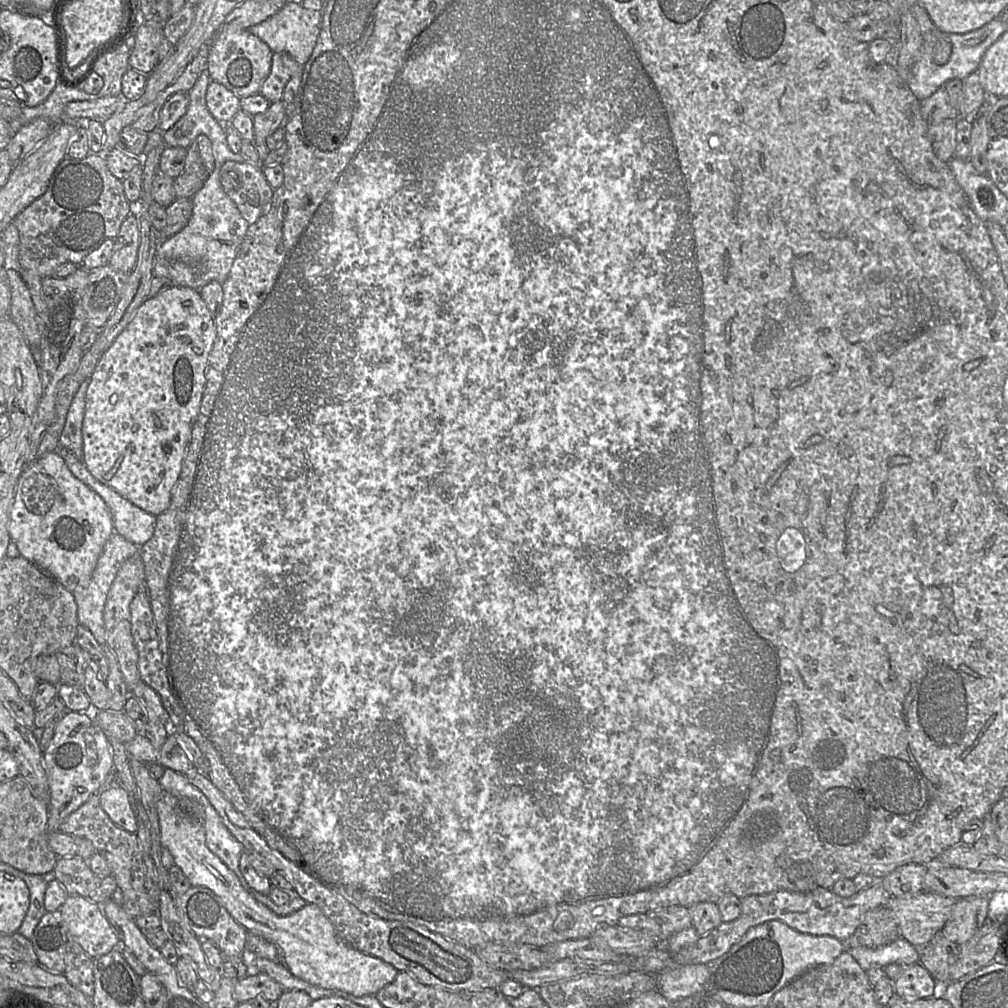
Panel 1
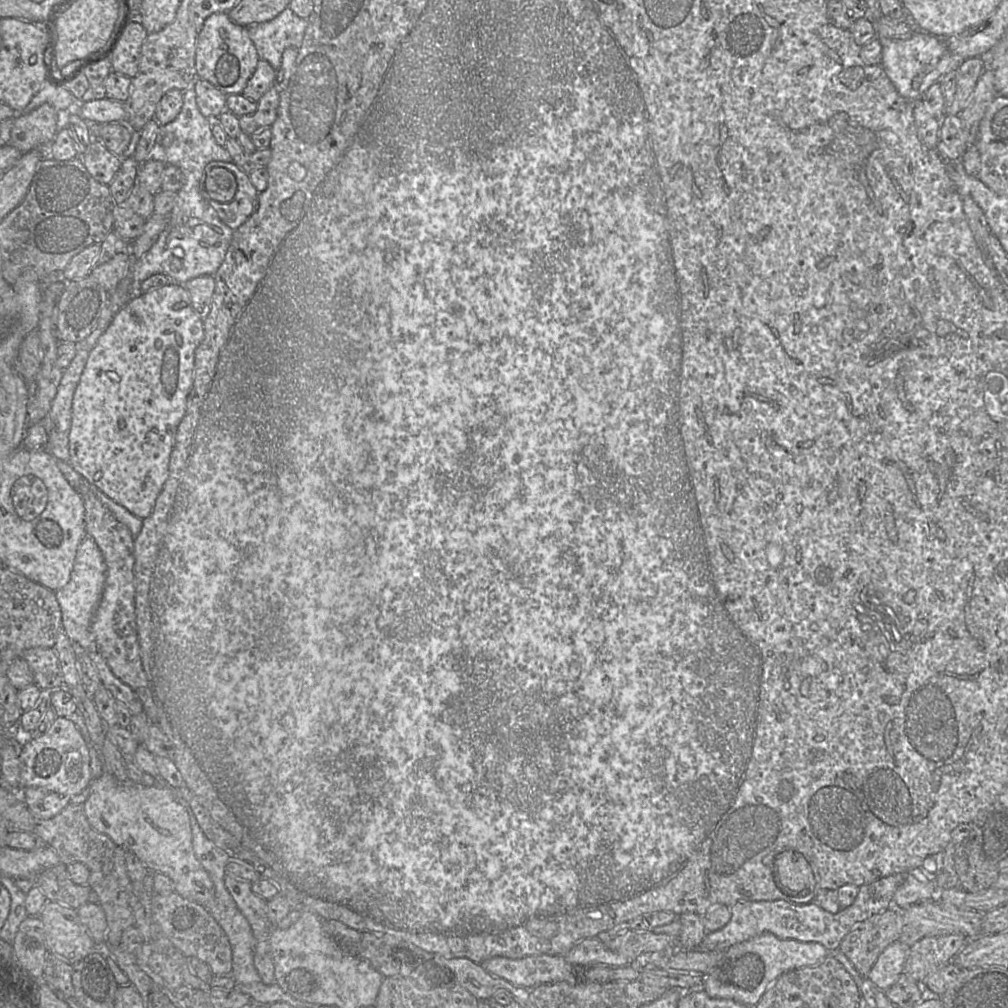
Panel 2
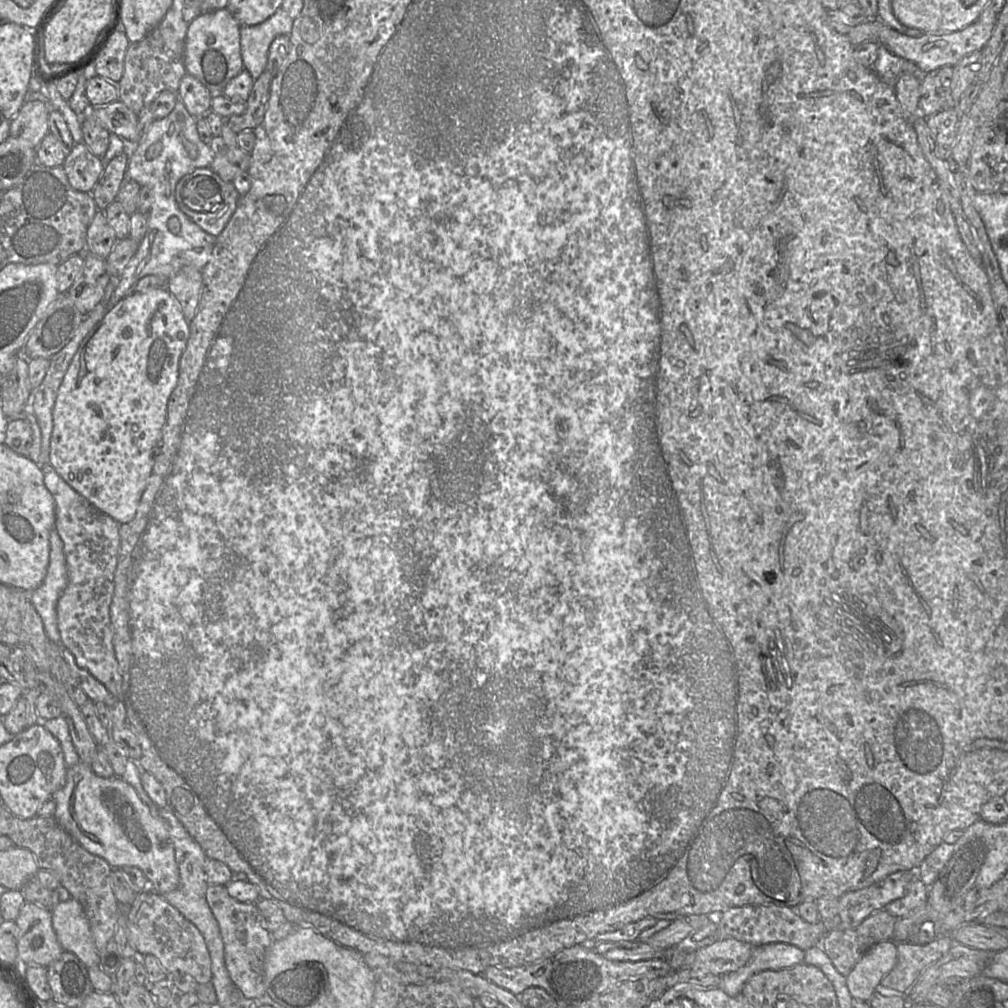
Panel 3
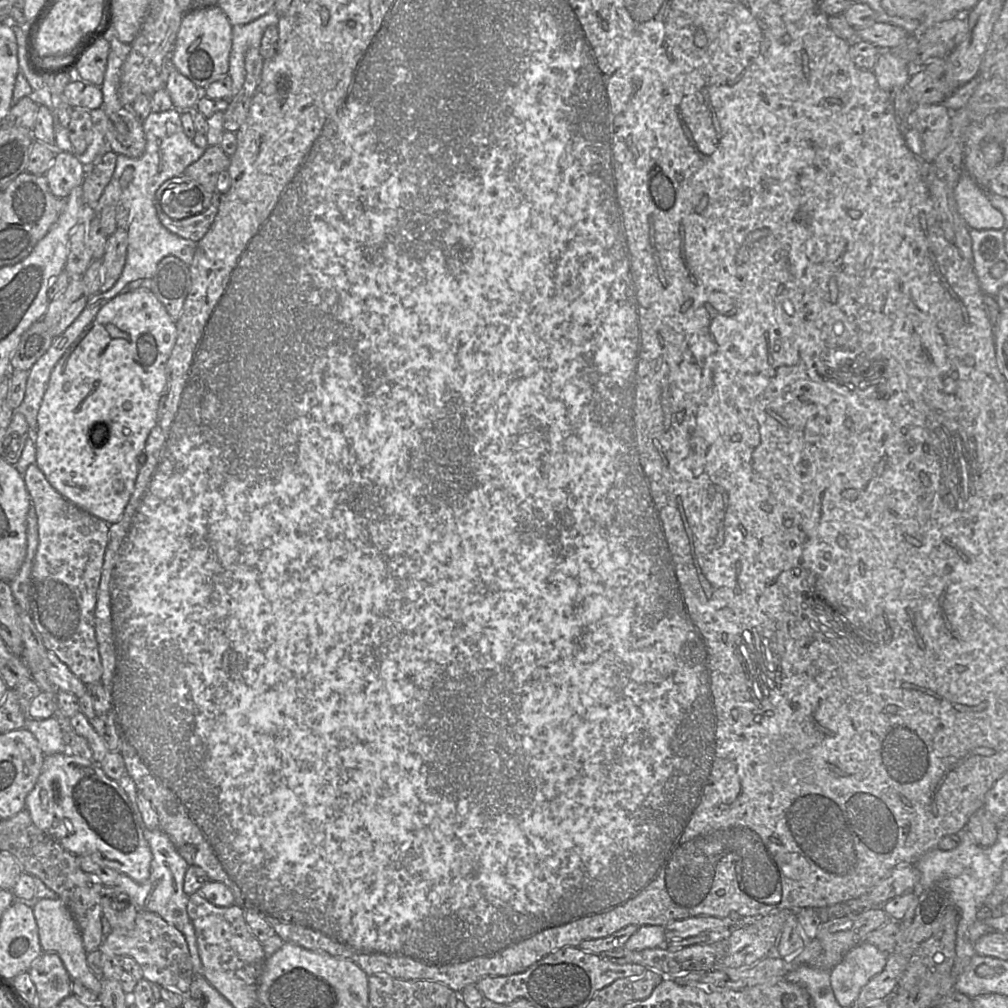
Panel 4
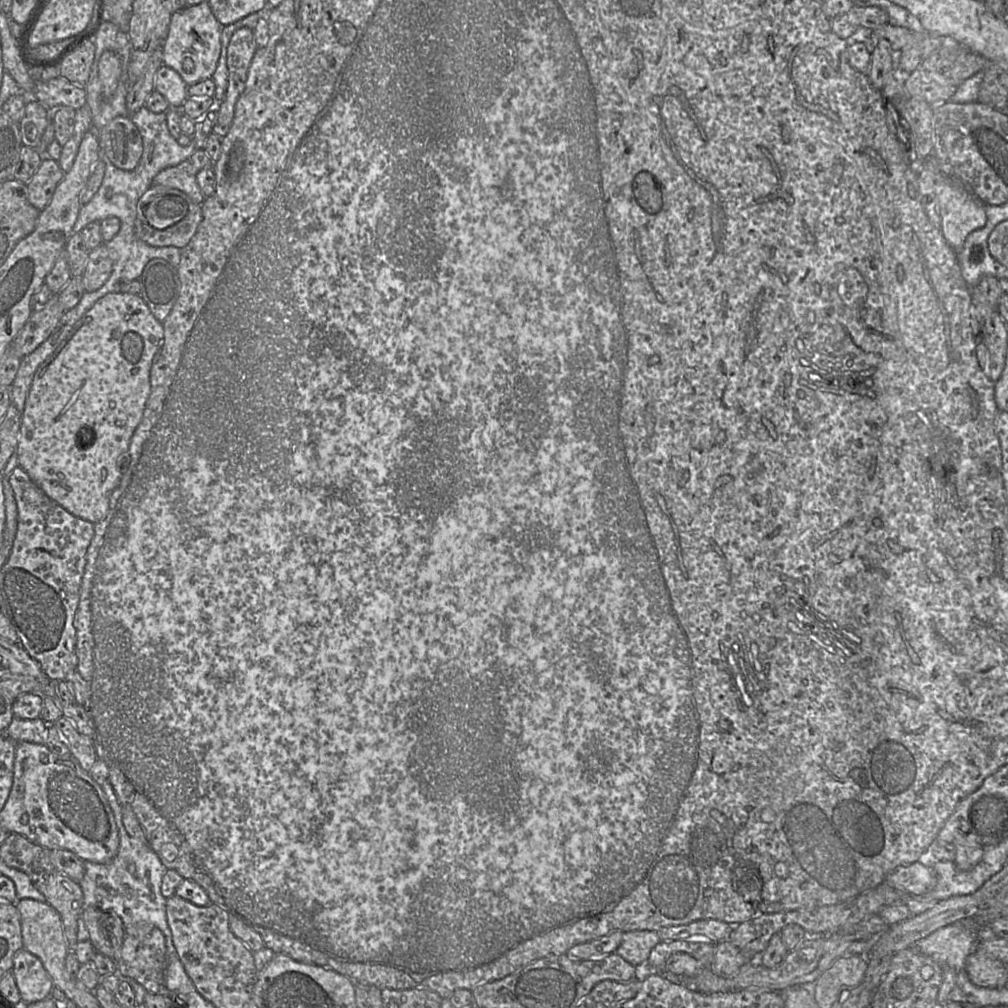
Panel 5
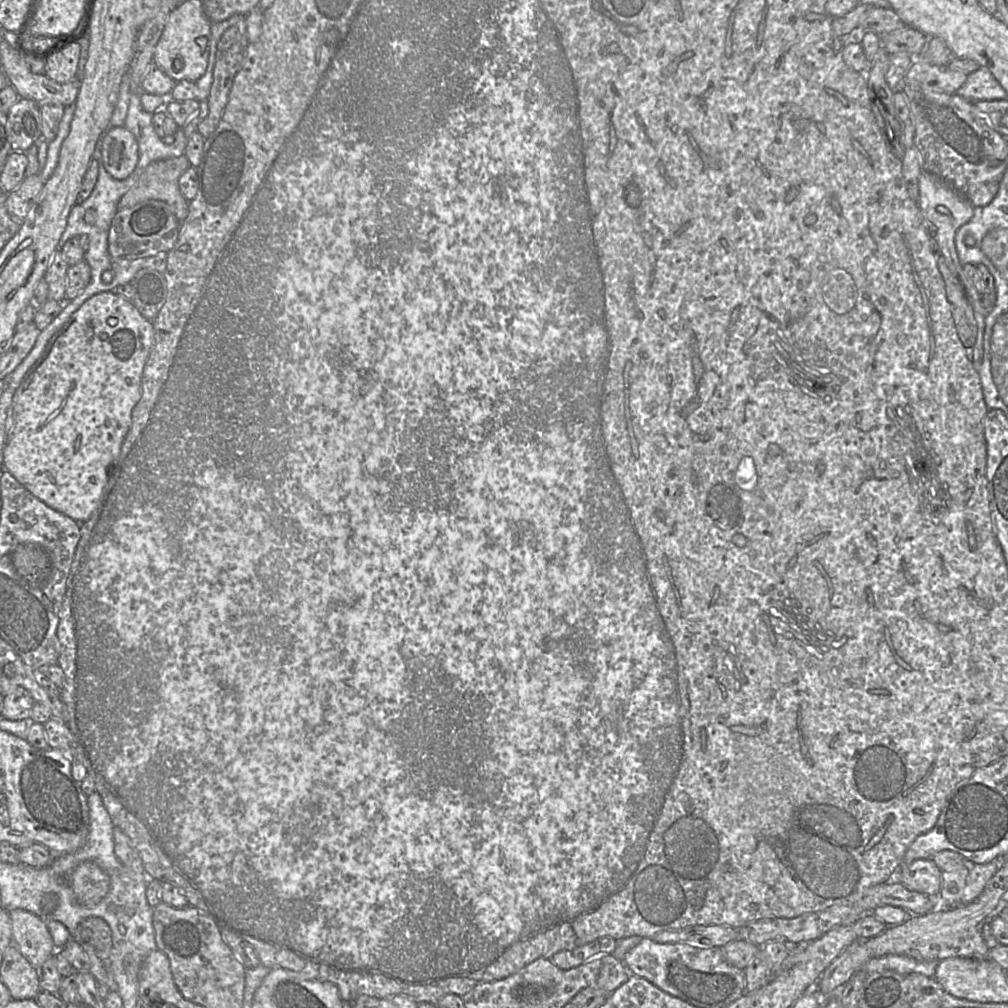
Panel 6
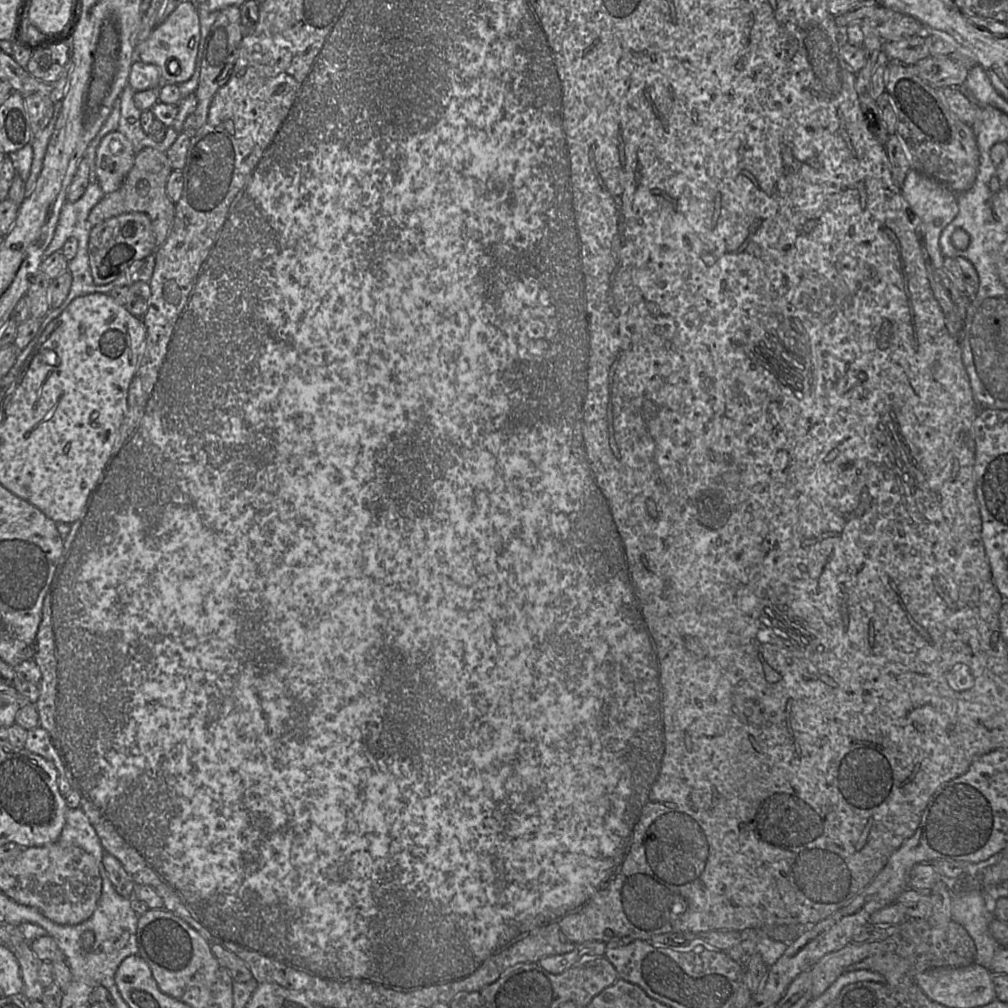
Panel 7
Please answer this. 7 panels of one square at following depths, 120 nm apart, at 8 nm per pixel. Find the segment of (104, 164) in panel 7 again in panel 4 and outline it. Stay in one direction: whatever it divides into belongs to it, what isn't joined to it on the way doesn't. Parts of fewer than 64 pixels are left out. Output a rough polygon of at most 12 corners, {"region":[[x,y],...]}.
{"region":[[129,107],[89,112],[112,152],[144,153],[142,122]]}

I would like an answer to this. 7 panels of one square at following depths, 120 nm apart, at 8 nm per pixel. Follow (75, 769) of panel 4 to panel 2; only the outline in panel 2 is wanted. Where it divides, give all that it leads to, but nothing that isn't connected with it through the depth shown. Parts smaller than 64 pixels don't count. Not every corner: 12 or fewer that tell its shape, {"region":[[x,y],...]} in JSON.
{"region":[[94,778],[94,830],[204,907],[214,883],[178,789]]}

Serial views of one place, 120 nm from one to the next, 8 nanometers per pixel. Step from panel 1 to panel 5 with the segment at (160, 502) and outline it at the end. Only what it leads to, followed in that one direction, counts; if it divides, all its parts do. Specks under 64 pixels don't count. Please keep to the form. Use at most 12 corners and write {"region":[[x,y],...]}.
{"region":[[100,298],[37,369],[18,466],[115,512],[162,322]]}

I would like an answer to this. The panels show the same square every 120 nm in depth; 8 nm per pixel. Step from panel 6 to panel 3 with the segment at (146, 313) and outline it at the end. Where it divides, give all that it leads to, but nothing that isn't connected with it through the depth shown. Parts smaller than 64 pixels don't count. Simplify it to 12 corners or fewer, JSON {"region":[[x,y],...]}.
{"region":[[184,266],[166,289],[190,322],[199,306],[201,268]]}

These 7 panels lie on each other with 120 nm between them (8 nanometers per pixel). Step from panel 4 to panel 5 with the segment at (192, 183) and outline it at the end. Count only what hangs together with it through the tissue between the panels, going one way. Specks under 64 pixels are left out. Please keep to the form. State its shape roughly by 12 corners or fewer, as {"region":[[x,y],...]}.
{"region":[[151,186],[137,202],[134,230],[150,246],[182,249],[201,203]]}

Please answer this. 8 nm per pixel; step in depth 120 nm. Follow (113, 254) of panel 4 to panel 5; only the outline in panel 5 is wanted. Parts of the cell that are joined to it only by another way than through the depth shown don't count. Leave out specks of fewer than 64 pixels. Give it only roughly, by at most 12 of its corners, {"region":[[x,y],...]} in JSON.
{"region":[[105,243],[89,254],[82,276],[86,292],[101,288],[113,262]]}

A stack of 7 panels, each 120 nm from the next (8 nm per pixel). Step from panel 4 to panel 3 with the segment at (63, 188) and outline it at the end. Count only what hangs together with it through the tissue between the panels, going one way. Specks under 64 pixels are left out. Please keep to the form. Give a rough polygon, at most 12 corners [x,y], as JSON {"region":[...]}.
{"region":[[84,144],[62,164],[70,185],[91,192],[105,164]]}

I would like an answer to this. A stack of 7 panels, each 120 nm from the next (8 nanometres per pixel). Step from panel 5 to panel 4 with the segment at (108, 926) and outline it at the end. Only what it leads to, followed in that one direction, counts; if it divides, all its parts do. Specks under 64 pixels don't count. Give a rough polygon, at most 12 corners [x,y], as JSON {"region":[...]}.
{"region":[[125,892],[101,899],[110,932],[132,930],[137,909]]}

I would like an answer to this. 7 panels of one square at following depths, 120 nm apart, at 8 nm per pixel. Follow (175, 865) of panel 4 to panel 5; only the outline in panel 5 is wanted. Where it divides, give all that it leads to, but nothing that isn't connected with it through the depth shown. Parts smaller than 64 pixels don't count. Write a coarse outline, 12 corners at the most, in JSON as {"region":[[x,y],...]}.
{"region":[[118,828],[117,855],[85,864],[83,912],[113,910],[125,929],[152,923],[177,955],[161,893],[167,868]]}

